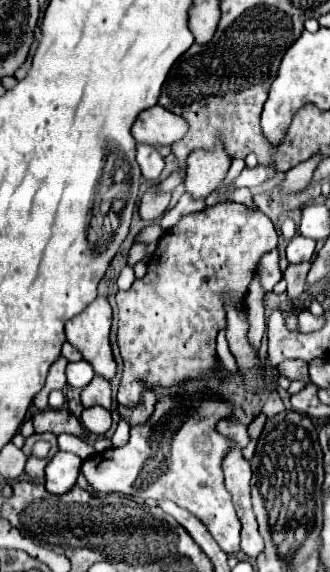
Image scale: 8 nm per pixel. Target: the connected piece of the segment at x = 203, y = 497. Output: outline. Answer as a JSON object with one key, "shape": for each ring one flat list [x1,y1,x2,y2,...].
{"shape":[[205,390,201,394,161,394,151,418,145,424,131,428,131,438,121,448,109,448,105,452,97,452,83,462,81,472,85,474,87,482,97,492,121,492,139,498,153,498,153,500,171,500,177,506,195,514,215,538,215,542,227,552,235,554,239,550,239,532,241,522,235,514,231,494,223,484,223,458,233,448,231,438,217,432,217,422,233,418,233,404,225,400,221,394]]}

